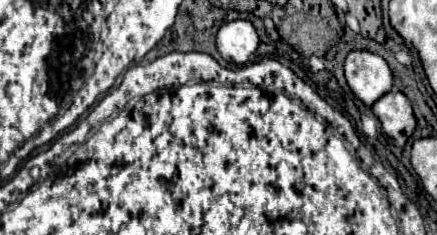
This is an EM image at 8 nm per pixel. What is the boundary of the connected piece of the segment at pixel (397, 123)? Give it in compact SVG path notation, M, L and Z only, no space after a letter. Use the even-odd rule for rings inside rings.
M393 87L373 105L373 113L381 121L383 133L391 137L397 147L403 147L417 127L411 103L397 87Z

